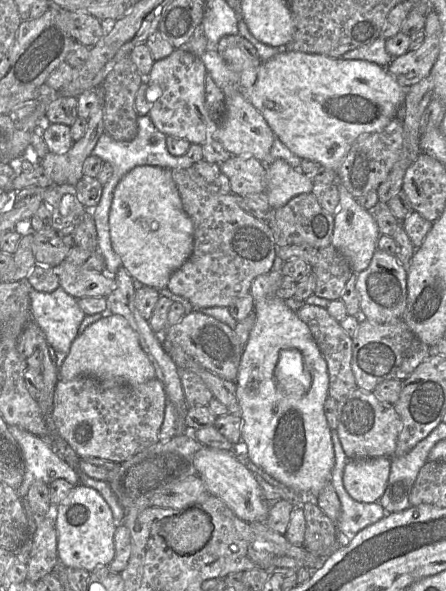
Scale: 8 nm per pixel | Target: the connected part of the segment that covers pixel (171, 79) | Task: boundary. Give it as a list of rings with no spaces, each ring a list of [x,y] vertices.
[[[176,48],[166,58],[154,61],[146,77],[149,86],[146,98],[152,103],[148,116],[159,131],[166,136],[185,139],[190,144],[203,145],[214,139],[219,125],[205,105],[206,75],[205,66],[200,58],[186,49]]]

